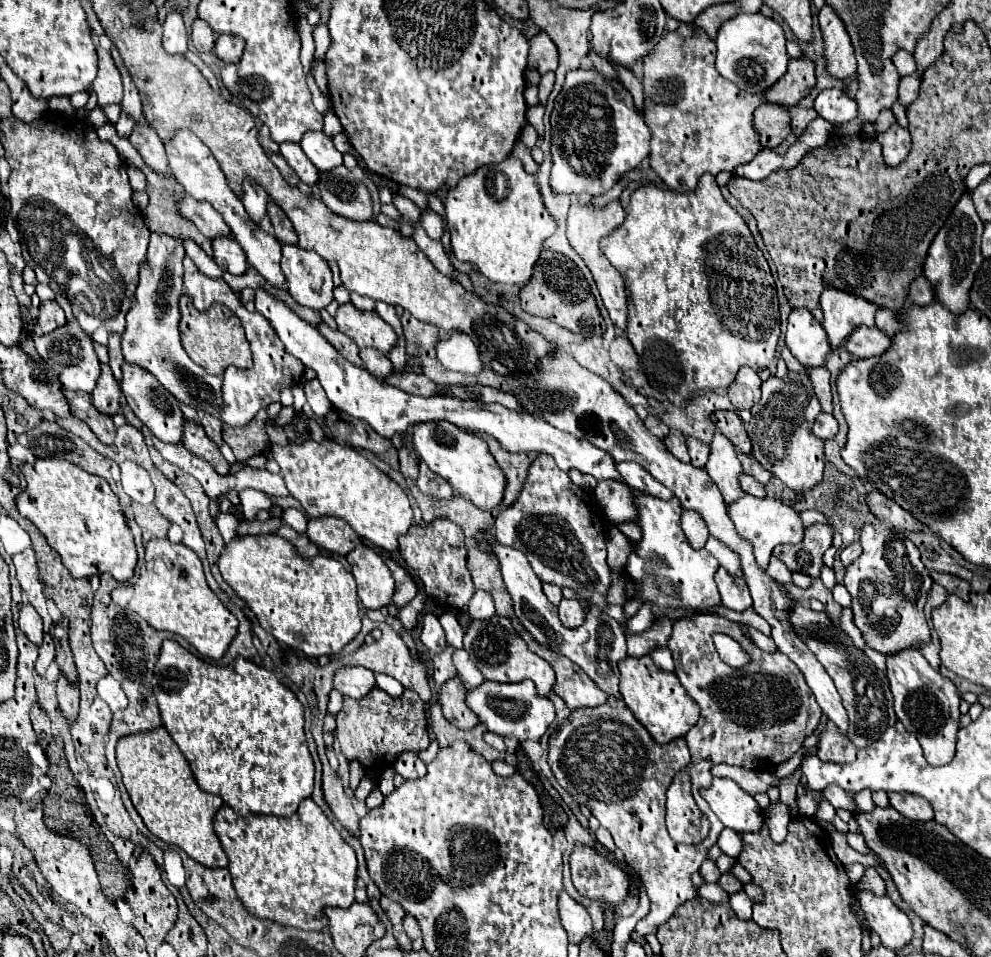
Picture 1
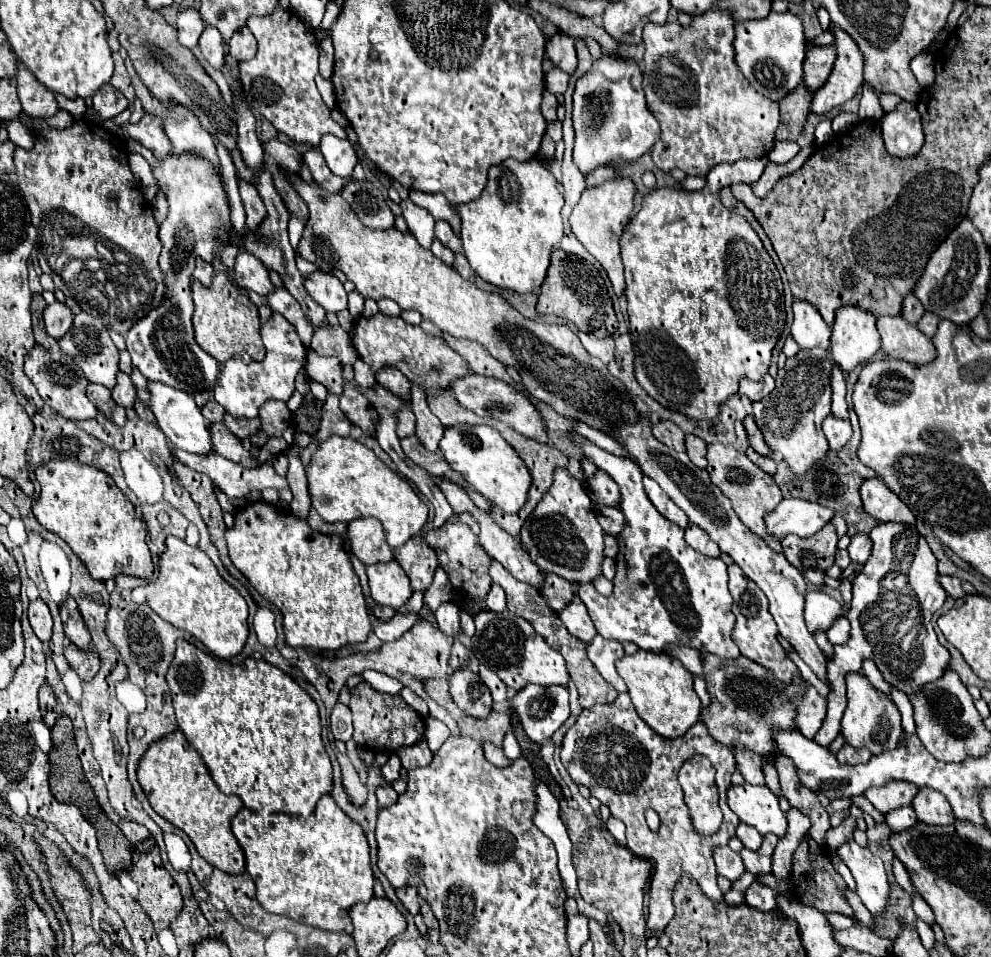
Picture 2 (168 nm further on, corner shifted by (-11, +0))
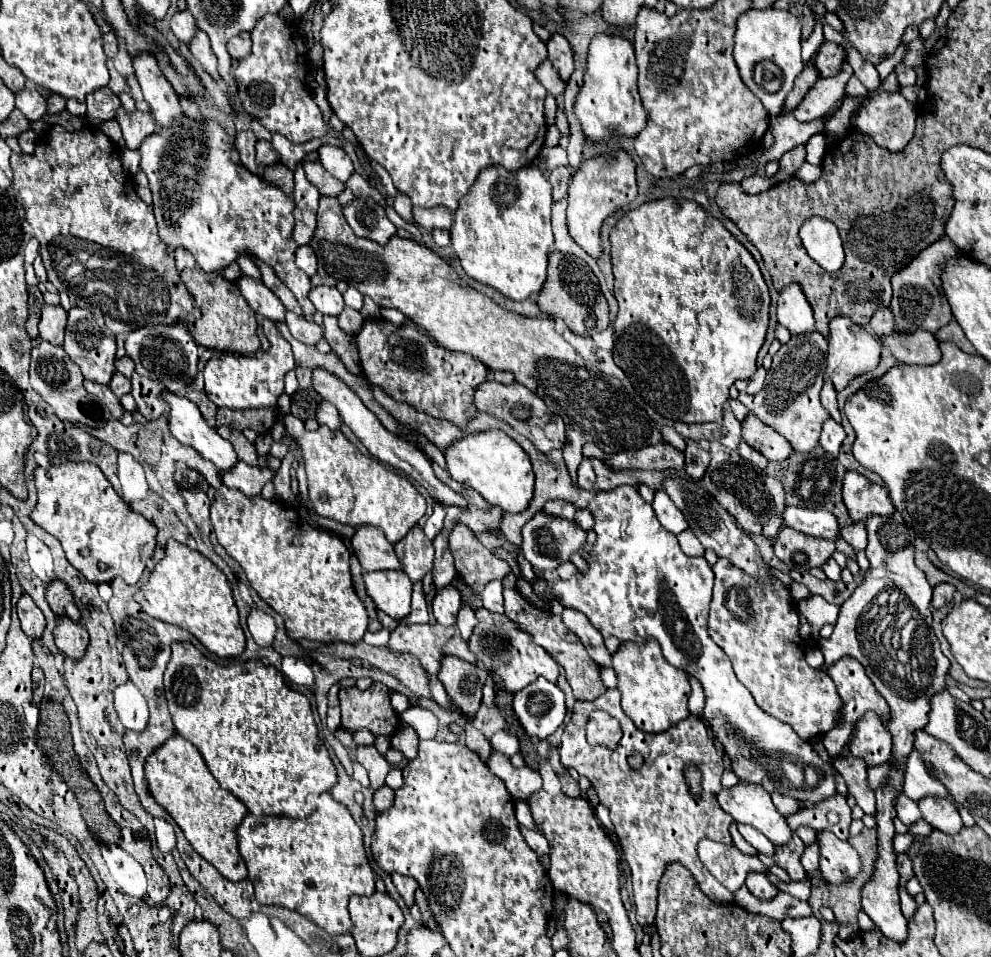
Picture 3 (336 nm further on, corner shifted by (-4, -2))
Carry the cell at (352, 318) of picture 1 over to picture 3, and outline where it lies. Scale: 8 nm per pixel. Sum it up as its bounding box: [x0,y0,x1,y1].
[356,318,488,428]

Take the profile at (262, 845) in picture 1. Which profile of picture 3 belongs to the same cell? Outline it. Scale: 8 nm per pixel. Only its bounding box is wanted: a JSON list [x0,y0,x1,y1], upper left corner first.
[238,792,374,934]

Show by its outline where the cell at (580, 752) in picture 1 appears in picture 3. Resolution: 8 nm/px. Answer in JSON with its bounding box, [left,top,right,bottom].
[560,688,734,926]

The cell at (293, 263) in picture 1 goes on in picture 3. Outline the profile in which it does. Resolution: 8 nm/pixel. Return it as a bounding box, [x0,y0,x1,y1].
[310,286,344,316]

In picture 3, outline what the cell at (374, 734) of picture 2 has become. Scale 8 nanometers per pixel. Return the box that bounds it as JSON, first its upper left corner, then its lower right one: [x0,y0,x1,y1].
[338,682,398,736]

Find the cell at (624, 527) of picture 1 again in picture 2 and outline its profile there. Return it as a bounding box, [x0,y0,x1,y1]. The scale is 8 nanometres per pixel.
[599,508,625,536]

